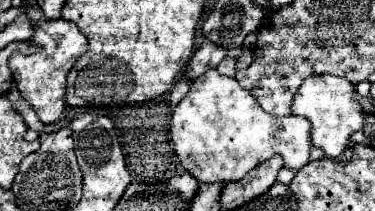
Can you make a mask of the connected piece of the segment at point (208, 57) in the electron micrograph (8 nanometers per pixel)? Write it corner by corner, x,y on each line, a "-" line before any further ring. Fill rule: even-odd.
204,40
202,46
194,52
190,64
186,66
184,76
194,82
194,80
196,80
198,76
202,76
206,70
216,68
222,58
226,58
226,48
220,48
220,46
212,44
210,40

